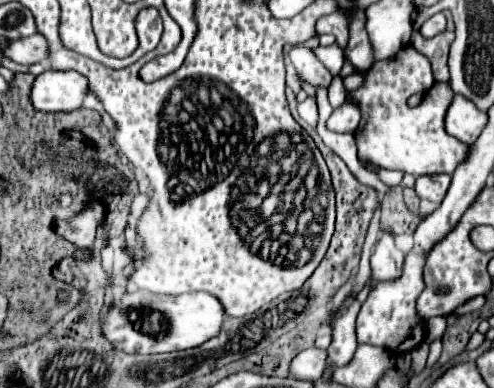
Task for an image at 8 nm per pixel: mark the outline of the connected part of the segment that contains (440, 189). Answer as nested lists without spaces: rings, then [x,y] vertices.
[[[436,174],[436,176],[418,176],[414,190],[420,198],[420,204],[428,205],[426,203],[432,202],[432,206],[438,207],[440,202],[444,200],[446,192],[450,186],[450,176],[448,174]]]

